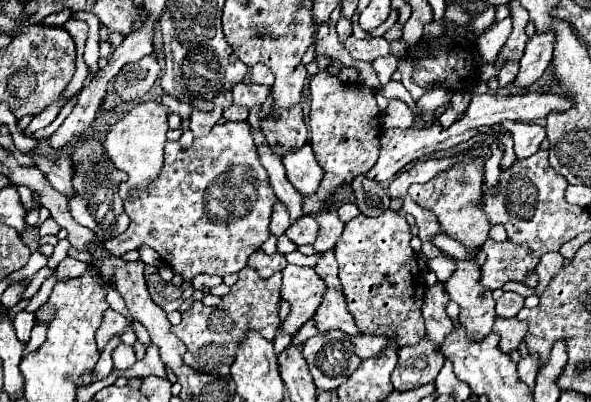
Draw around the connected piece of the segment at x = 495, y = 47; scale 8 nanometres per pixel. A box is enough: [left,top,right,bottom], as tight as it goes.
[476,17,512,62]

